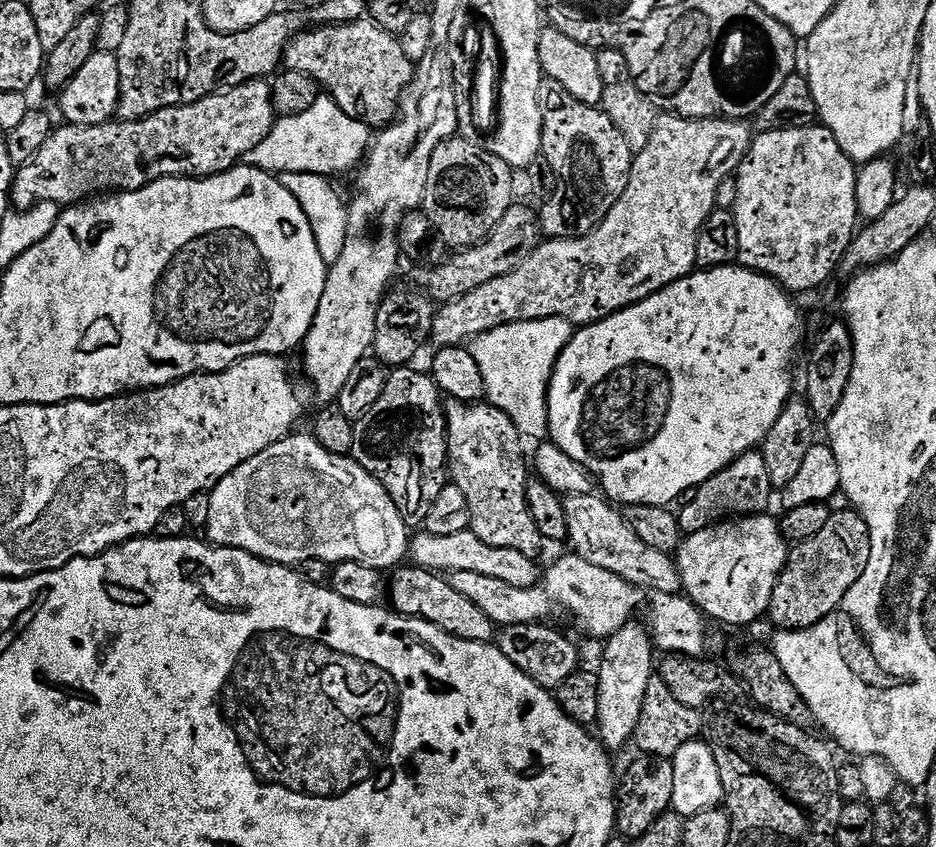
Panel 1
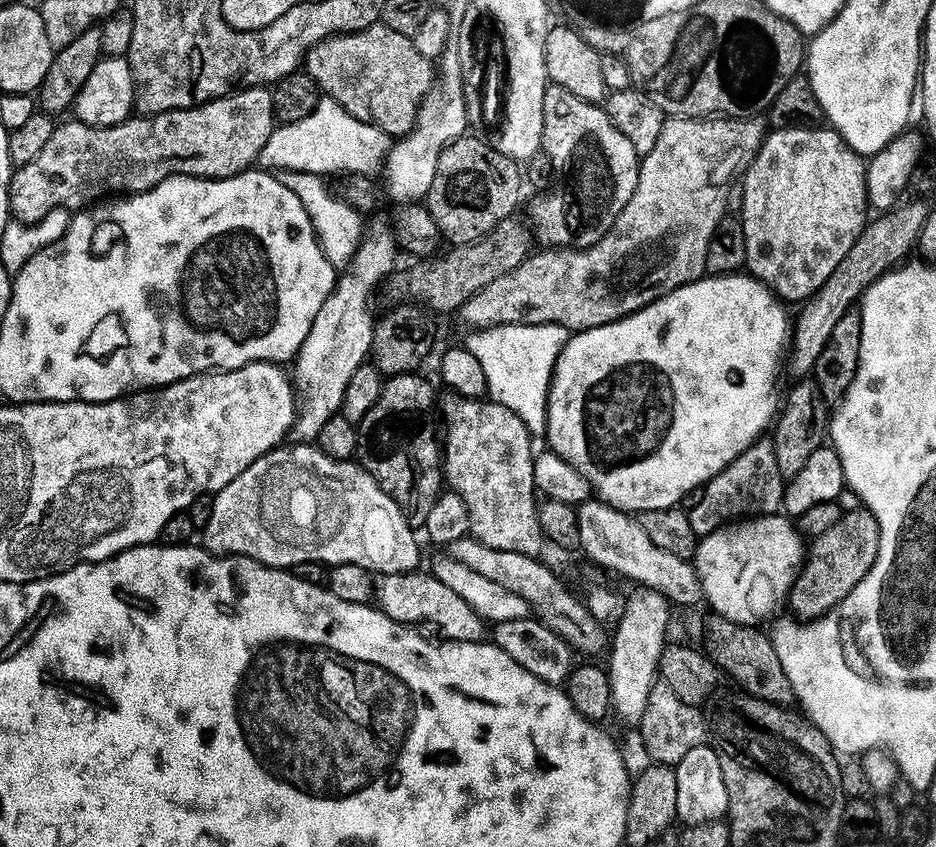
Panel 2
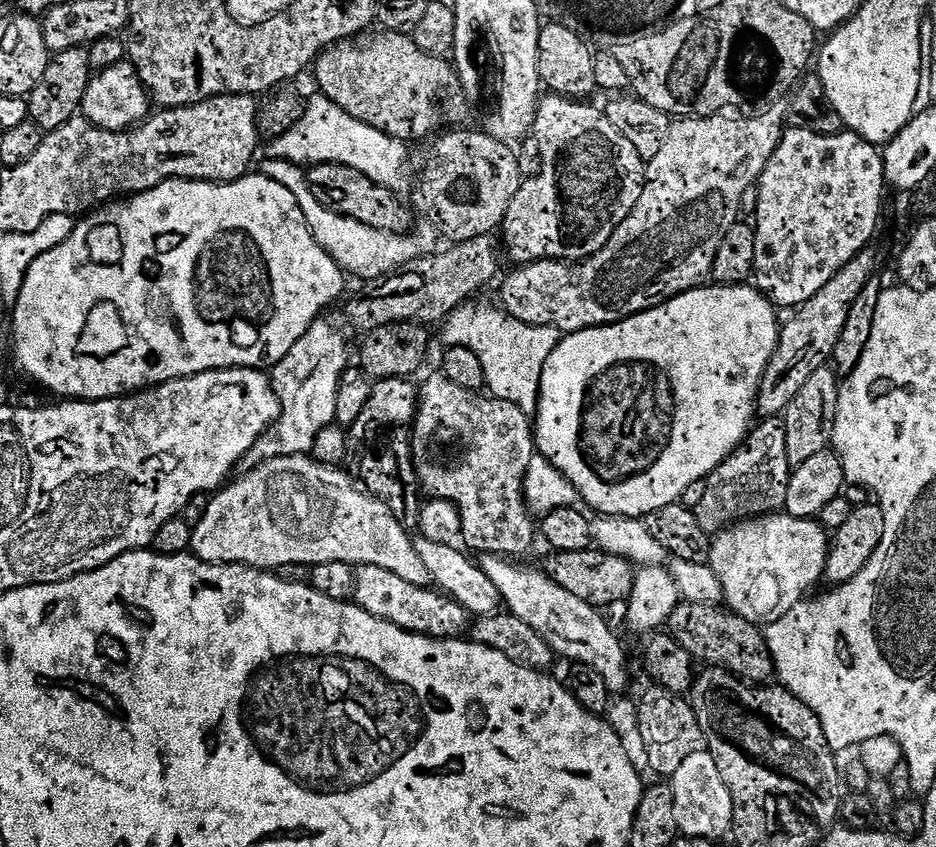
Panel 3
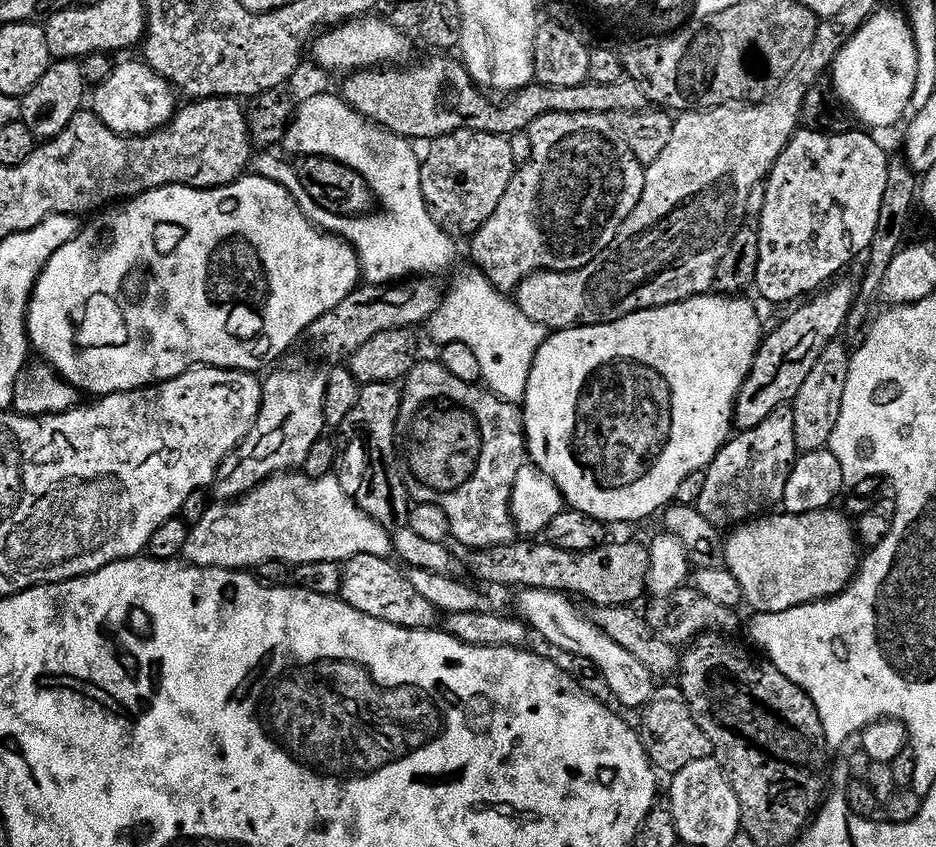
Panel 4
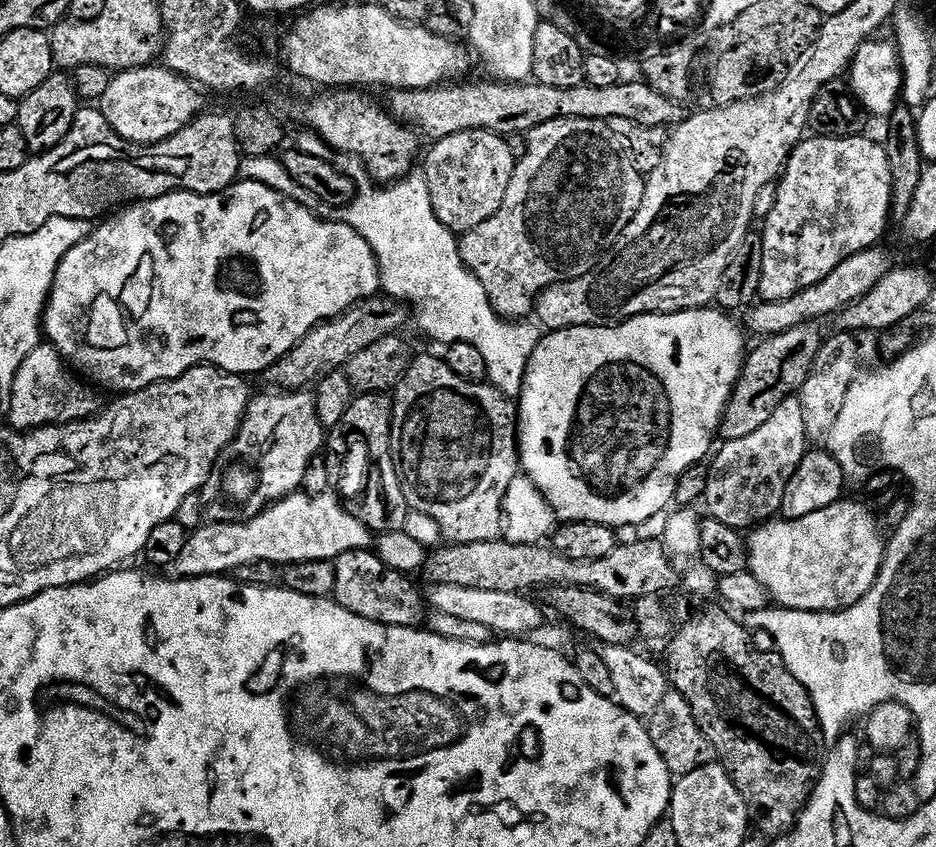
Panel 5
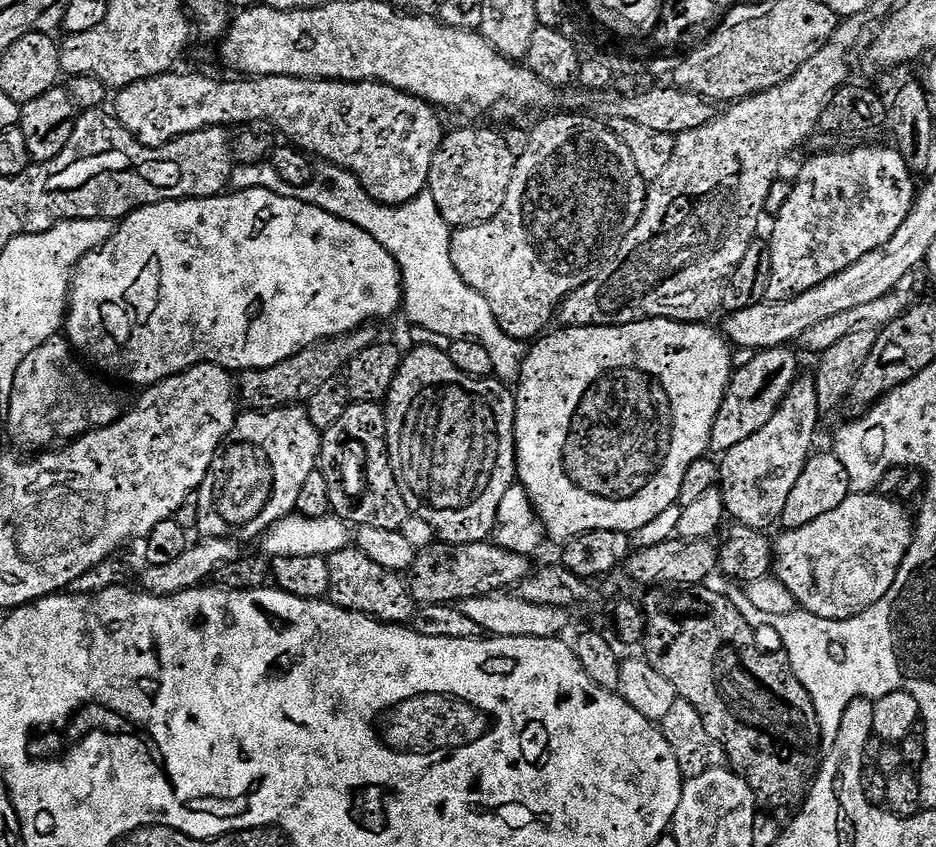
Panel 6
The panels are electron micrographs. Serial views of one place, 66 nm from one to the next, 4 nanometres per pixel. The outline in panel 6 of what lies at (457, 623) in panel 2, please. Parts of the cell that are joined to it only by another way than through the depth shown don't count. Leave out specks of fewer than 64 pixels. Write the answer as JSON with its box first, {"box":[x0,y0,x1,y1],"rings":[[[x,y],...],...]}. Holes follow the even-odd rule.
{"box":[327,546,418,625],"rings":[[[349,546],[328,556],[330,586],[327,599],[339,608],[372,616],[384,624],[407,625],[418,611],[416,600],[408,588],[405,577],[398,572],[378,566],[374,558],[366,558],[362,549]]]}

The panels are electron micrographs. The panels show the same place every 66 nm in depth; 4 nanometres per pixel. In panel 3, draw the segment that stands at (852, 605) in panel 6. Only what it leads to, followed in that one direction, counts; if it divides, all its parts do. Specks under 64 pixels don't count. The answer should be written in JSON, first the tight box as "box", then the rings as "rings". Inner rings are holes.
{"box":[708,514,830,626],"rings":[[[787,514],[758,516],[742,520],[724,528],[711,537],[712,549],[708,555],[718,582],[722,582],[724,604],[742,619],[757,626],[767,626],[778,622],[795,604],[801,603],[816,583],[825,579],[830,532],[816,518],[800,520]]]}

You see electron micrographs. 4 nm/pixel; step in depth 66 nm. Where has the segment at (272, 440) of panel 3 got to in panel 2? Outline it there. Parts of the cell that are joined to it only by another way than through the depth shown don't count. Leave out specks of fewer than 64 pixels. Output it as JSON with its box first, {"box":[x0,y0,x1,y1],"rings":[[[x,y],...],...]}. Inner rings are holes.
{"box":[290,244,394,446],"rings":[[[367,244],[359,249],[351,265],[352,276],[341,275],[337,279],[336,289],[332,291],[326,306],[318,310],[318,318],[314,318],[314,326],[294,361],[294,392],[298,397],[298,415],[290,429],[290,436],[291,439],[296,439],[293,441],[304,446],[319,441],[322,426],[326,426],[330,418],[341,415],[346,398],[346,386],[350,386],[354,370],[361,368],[372,354],[376,330],[374,316],[372,320],[372,312],[368,309],[368,299],[376,287],[381,287],[385,278],[393,275],[394,269],[392,252],[386,245]]]}

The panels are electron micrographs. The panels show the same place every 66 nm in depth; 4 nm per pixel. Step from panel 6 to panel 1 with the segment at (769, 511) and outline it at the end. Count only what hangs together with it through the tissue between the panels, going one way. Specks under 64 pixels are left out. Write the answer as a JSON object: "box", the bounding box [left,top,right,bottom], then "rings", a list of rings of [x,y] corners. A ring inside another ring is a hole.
{"box":[679,450,774,535],"rings":[[[758,450],[746,452],[718,475],[712,476],[698,487],[699,497],[689,507],[679,511],[680,530],[685,535],[700,533],[725,519],[743,518],[745,516],[763,515],[772,500],[774,485],[763,453]]]}

